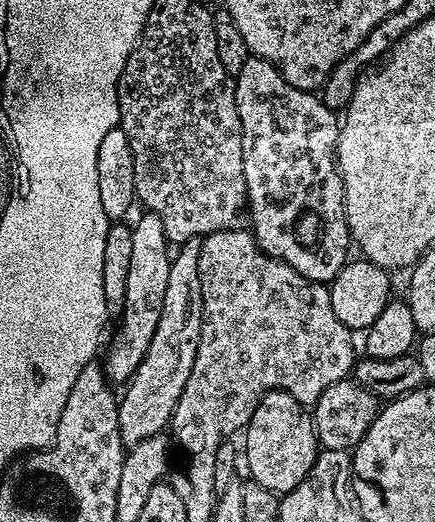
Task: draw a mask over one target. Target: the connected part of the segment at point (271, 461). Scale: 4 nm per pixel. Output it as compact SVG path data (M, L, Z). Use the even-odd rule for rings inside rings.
M268 392L261 400L259 406L254 410L247 428L243 429L244 452L242 448L242 460L248 463L248 472L253 476L255 483L261 488L270 490L277 494L293 492L295 488L303 484L312 467L316 465L318 455L318 441L316 430L313 424L313 417L302 405L294 399L288 392Z

